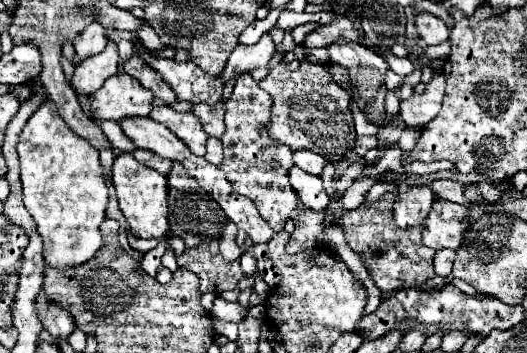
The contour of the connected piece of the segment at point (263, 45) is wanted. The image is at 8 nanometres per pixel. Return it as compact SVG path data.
M265 33L255 45L237 45L229 55L225 71L219 77L223 83L227 83L229 79L241 73L249 73L257 67L265 67L273 57L273 53L275 53L275 43L269 33Z

